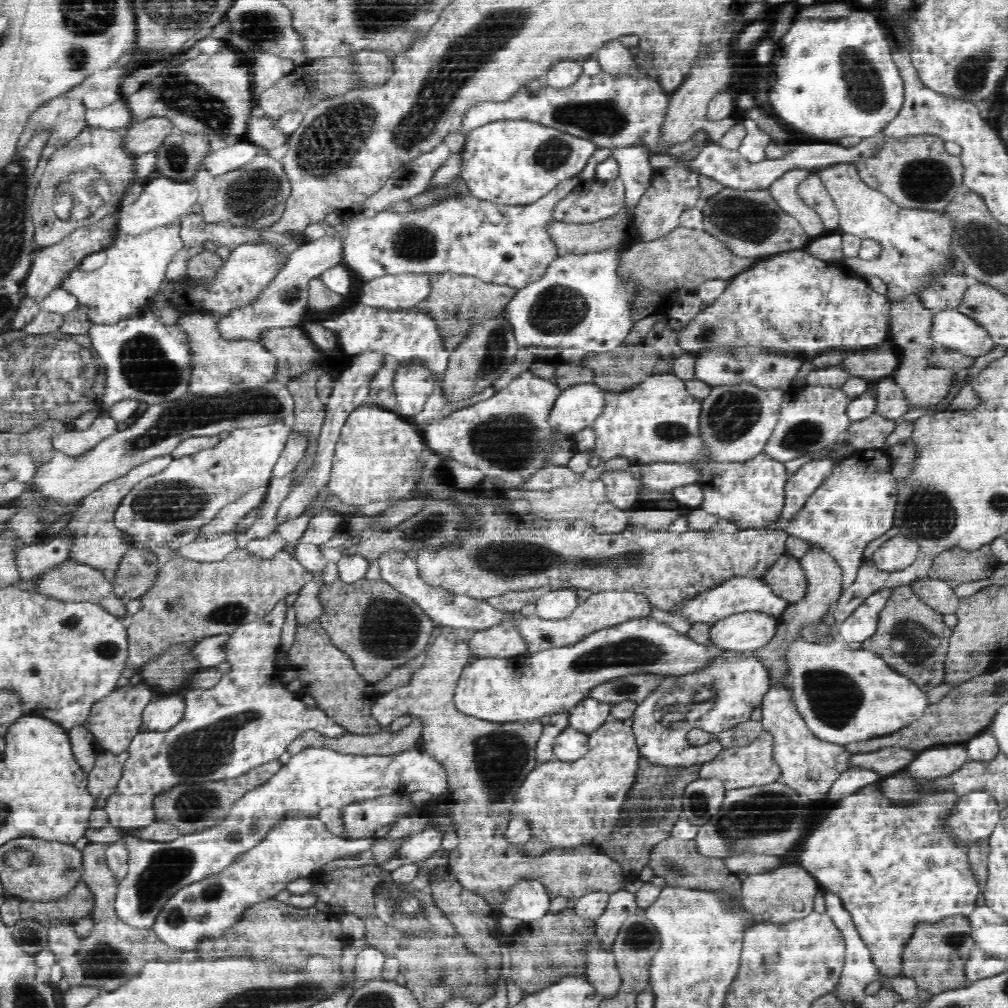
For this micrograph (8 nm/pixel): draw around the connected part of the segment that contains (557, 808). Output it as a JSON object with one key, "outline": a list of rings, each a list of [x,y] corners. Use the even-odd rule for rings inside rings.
{"outline":[[[612,716],[600,727],[598,730],[595,730],[593,733],[589,734],[589,744],[591,745],[590,750],[578,760],[575,761],[548,761],[545,763],[538,763],[537,768],[529,774],[529,777],[525,780],[525,784],[521,786],[521,789],[518,791],[517,804],[513,806],[513,816],[516,814],[521,814],[526,818],[531,820],[532,835],[538,839],[547,841],[552,844],[551,848],[554,849],[575,849],[581,845],[593,845],[599,848],[598,842],[602,842],[602,838],[606,838],[606,834],[610,832],[610,828],[614,826],[614,822],[618,820],[618,812],[622,808],[622,800],[626,796],[630,784],[634,782],[634,776],[636,770],[638,770],[638,762],[641,757],[639,746],[633,731],[633,728],[624,724],[624,721],[618,720]]]}

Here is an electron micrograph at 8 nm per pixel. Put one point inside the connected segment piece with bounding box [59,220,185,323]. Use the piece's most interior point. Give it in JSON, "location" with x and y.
{"location":[136,264]}

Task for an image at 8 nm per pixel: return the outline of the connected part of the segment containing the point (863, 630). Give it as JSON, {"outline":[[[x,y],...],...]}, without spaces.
{"outline":[[[890,589],[878,591],[866,599],[839,624],[839,634],[847,643],[862,642],[874,634],[878,612],[886,604]]]}

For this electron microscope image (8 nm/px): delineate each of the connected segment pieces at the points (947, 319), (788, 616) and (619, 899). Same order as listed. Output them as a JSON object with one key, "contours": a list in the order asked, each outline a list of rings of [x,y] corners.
{"contours":[[[[952,308],[931,312],[928,335],[936,346],[958,350],[971,358],[988,353],[995,345],[976,321]]],[[[812,541],[806,542],[807,550],[798,558],[798,562],[808,581],[806,596],[802,598],[802,600],[788,605],[785,612],[777,619],[777,634],[770,642],[767,642],[758,650],[761,658],[764,658],[765,662],[768,662],[769,666],[772,667],[772,681],[782,678],[788,679],[787,668],[783,666],[782,655],[778,653],[780,642],[782,642],[782,640],[790,640],[794,635],[798,635],[800,626],[804,626],[806,622],[818,622],[818,619],[822,618],[822,614],[828,610],[828,606],[830,606],[836,598],[839,598],[841,595],[840,590],[843,588],[843,568],[837,559],[834,558],[834,555],[830,554],[828,550],[825,550],[824,547],[819,544],[812,543]]],[[[626,888],[611,893],[608,910],[595,920],[595,931],[601,936],[602,943],[610,947],[617,938],[623,922],[632,914],[638,912],[636,894]]]]}

